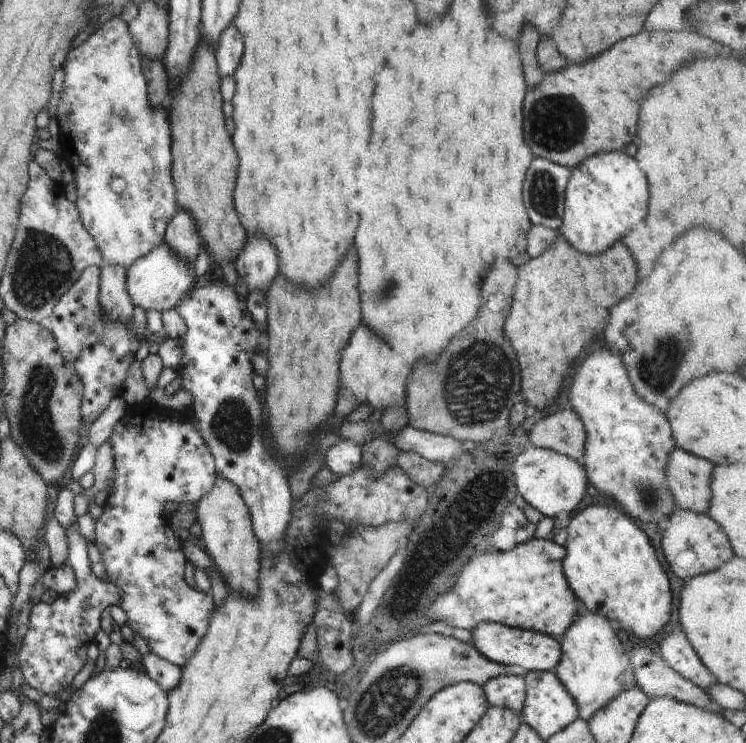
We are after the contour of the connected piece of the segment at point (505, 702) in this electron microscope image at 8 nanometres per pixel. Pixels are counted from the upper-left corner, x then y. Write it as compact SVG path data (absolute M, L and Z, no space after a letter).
M501 674L487 681L482 688L489 705L506 707L521 716L525 704L525 678Z

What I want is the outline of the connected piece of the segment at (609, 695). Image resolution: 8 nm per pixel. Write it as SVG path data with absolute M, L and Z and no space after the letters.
M579 599L575 602L578 616L563 635L561 660L554 672L570 697L574 698L579 718L588 722L598 710L636 684L632 664L624 650L625 645L617 636L615 625L596 612L580 614L580 604L583 603Z

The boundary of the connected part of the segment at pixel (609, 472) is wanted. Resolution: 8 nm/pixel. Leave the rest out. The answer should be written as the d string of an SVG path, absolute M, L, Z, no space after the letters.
M596 350L594 354L586 356L576 368L568 399L572 403L574 412L581 418L585 429L582 466L588 482L600 493L612 497L613 502L620 506L629 517L640 519L643 523L655 524L669 517L673 513L673 508L676 507L665 476L669 455L676 448L670 424L664 413L636 394L628 372L622 364L622 358L618 358L618 354L610 350Z

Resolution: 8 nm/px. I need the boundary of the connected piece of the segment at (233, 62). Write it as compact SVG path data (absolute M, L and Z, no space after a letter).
M234 26L226 28L219 37L215 60L217 61L217 74L222 78L228 78L236 72L240 58L242 58L242 38L236 34Z

